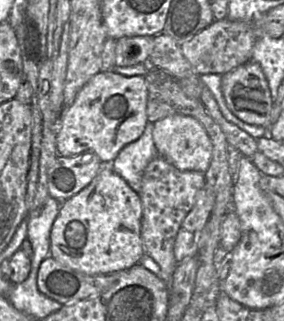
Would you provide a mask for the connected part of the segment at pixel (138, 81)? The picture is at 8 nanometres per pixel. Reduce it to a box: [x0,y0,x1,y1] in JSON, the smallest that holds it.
[57,70,148,166]

